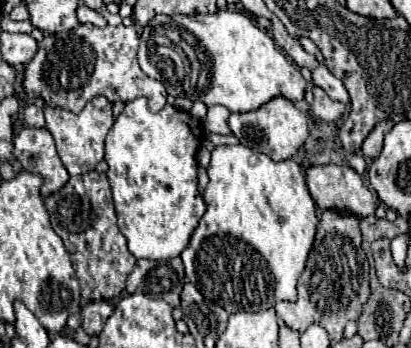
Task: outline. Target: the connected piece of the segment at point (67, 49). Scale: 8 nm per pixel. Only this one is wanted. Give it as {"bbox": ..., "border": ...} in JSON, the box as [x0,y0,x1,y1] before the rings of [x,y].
{"bbox":[24,25,166,113],"border":[[[78,25],[76,29],[62,33],[62,35],[48,35],[40,41],[38,53],[34,59],[26,65],[26,77],[24,77],[24,89],[28,97],[42,97],[46,105],[50,107],[62,107],[72,113],[80,113],[82,107],[98,97],[104,95],[108,101],[132,101],[140,95],[148,99],[150,111],[160,111],[166,105],[166,89],[160,81],[154,81],[146,77],[138,65],[138,33],[134,25],[106,25],[106,27],[94,27],[94,25]]]}

